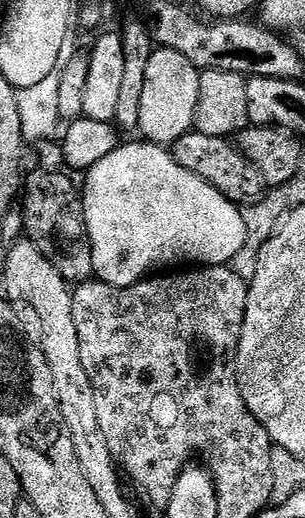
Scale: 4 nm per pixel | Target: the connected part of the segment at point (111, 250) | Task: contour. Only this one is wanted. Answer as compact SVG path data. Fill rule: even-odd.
M122 142L84 176L85 224L89 230L87 238L93 246L96 278L107 285L130 287L158 269L176 268L173 267L176 263L201 267L232 264L235 253L239 253L245 244L245 216L242 208L227 201L219 189L195 177L195 173L187 173L187 169L175 162L164 146L138 142Z

